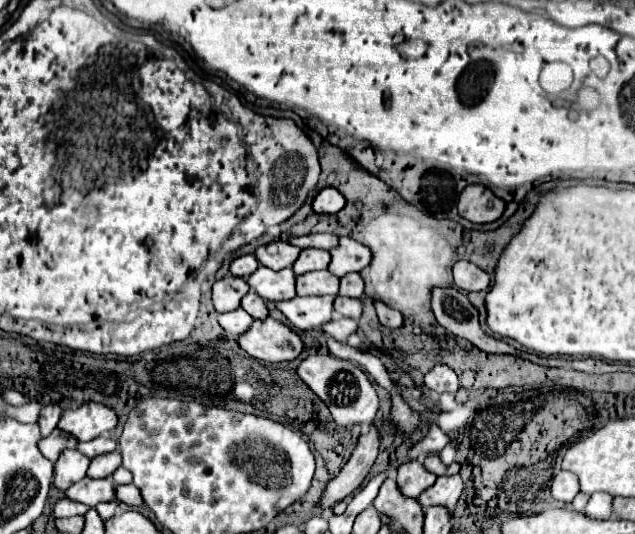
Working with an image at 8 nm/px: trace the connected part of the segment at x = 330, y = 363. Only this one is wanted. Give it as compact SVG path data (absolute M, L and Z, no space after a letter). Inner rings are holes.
M314 354L300 362L298 376L310 386L310 390L328 406L332 418L340 426L370 424L378 412L378 394L368 376L352 362L340 360L332 354Z

